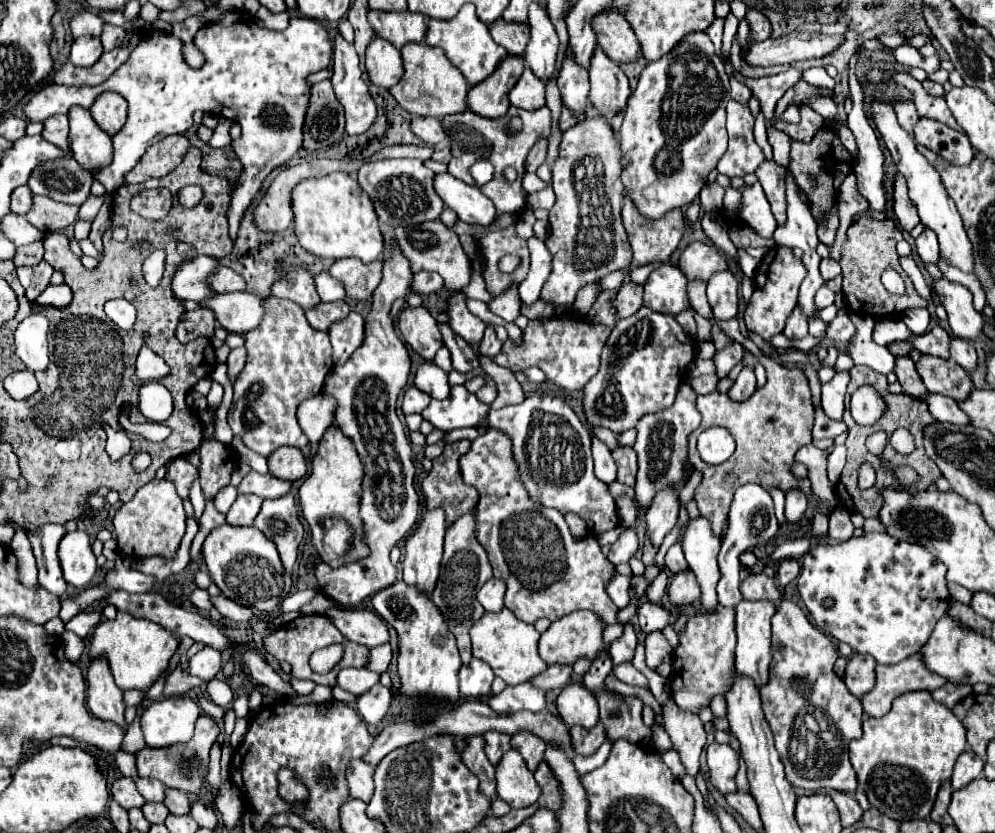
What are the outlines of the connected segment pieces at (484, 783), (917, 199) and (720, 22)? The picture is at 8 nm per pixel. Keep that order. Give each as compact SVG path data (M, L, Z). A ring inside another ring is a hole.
M472 735L466 739L466 747L462 749L462 761L466 767L480 779L480 791L486 797L496 797L496 767L488 761L484 753L484 737Z
M872 99L870 101L870 109L872 109L872 117L874 117L874 125L876 125L876 131L880 133L886 149L890 151L898 171L906 177L908 181L908 195L910 199L916 203L918 207L918 215L922 219L922 223L930 229L936 231L938 235L938 241L940 241L940 251L942 251L942 257L946 257L952 265L960 267L962 271L970 273L972 271L972 245L970 245L970 239L962 227L962 219L960 219L960 213L954 205L954 201L948 197L940 177L938 177L938 171L926 161L926 157L916 149L916 141L914 141L914 133L906 133L906 129L902 129L896 121L896 113L892 109L890 103L886 101L880 101L880 99Z
M716 17L716 19L710 23L710 27L706 29L706 33L708 33L708 37L712 39L712 43L714 43L718 55L722 55L722 27L724 27L724 19Z

